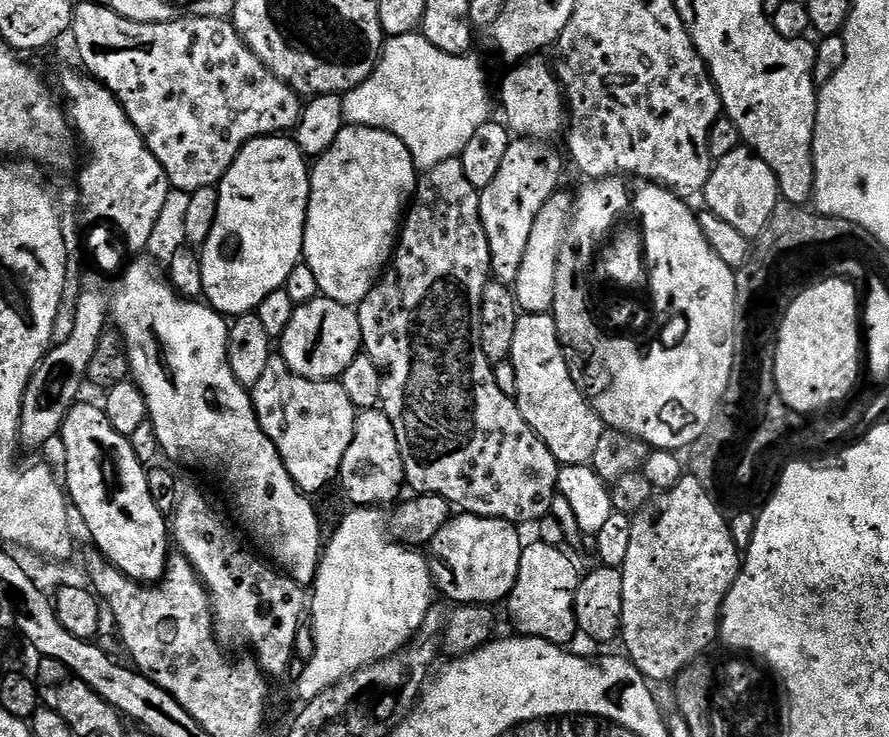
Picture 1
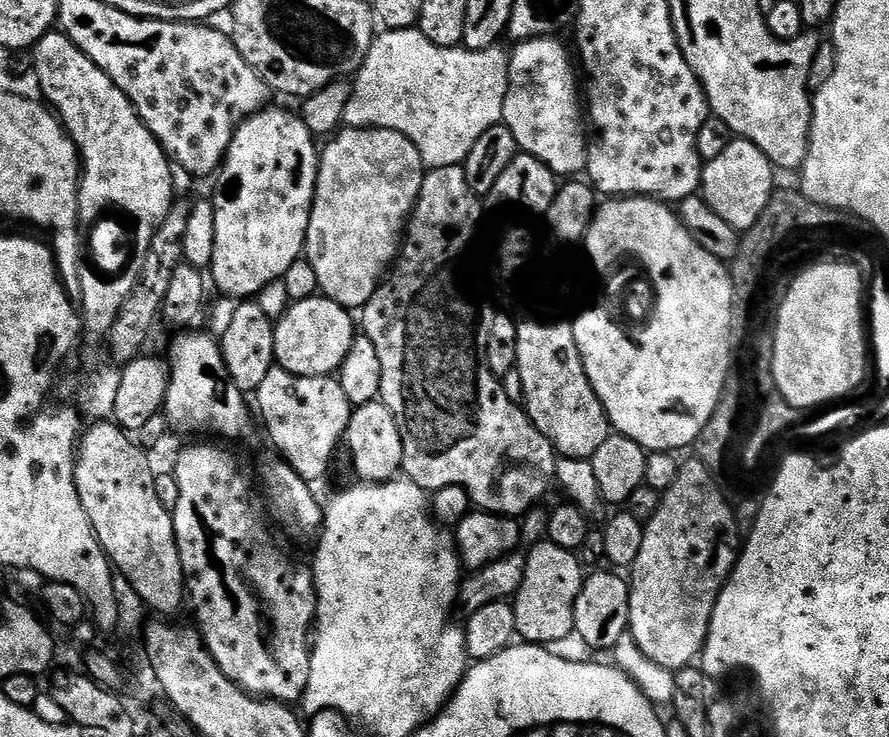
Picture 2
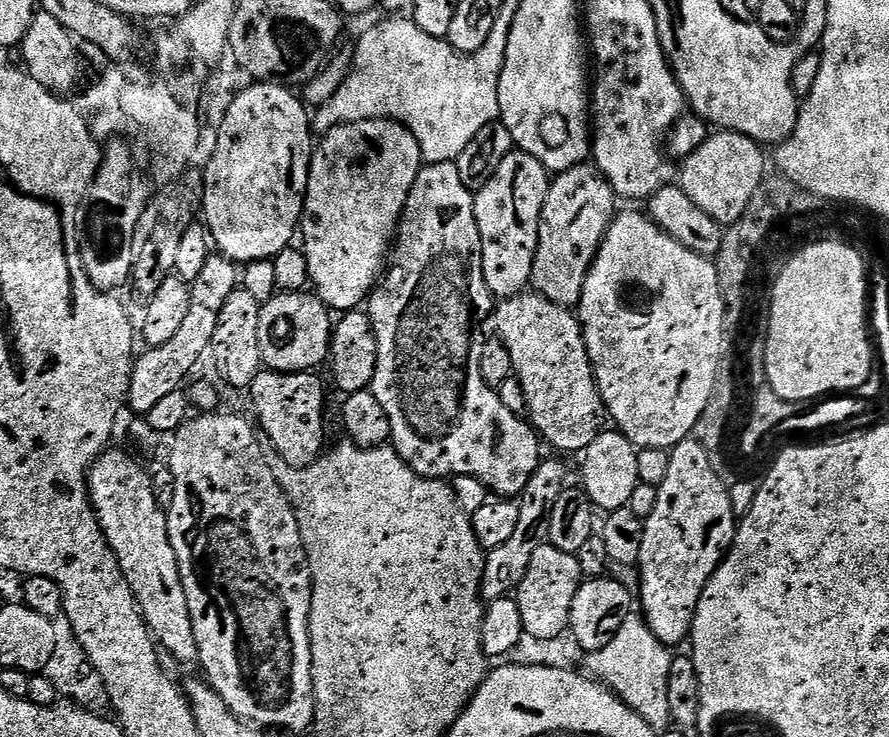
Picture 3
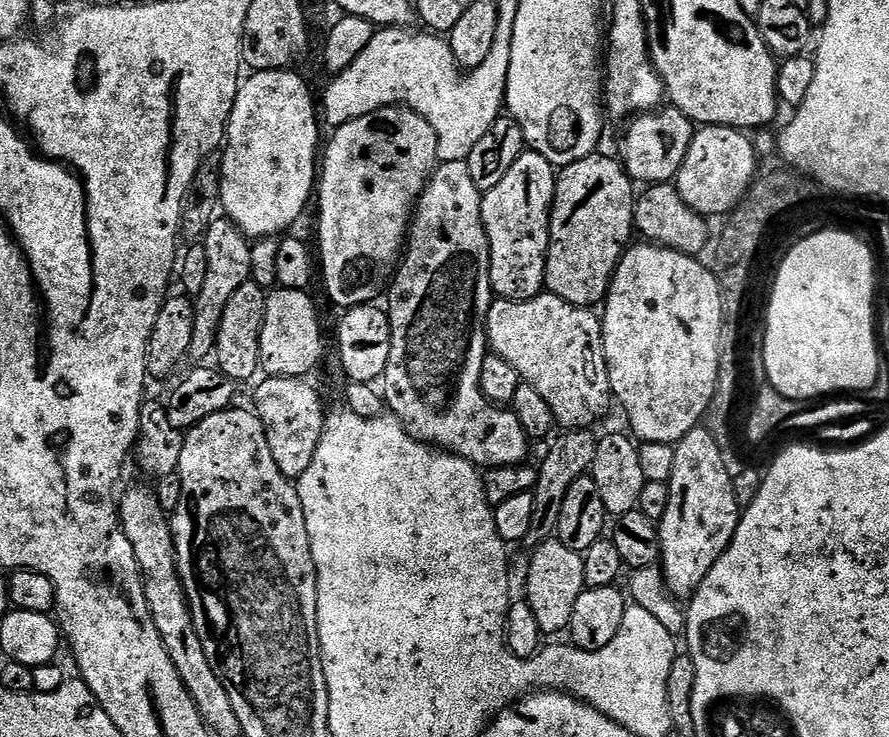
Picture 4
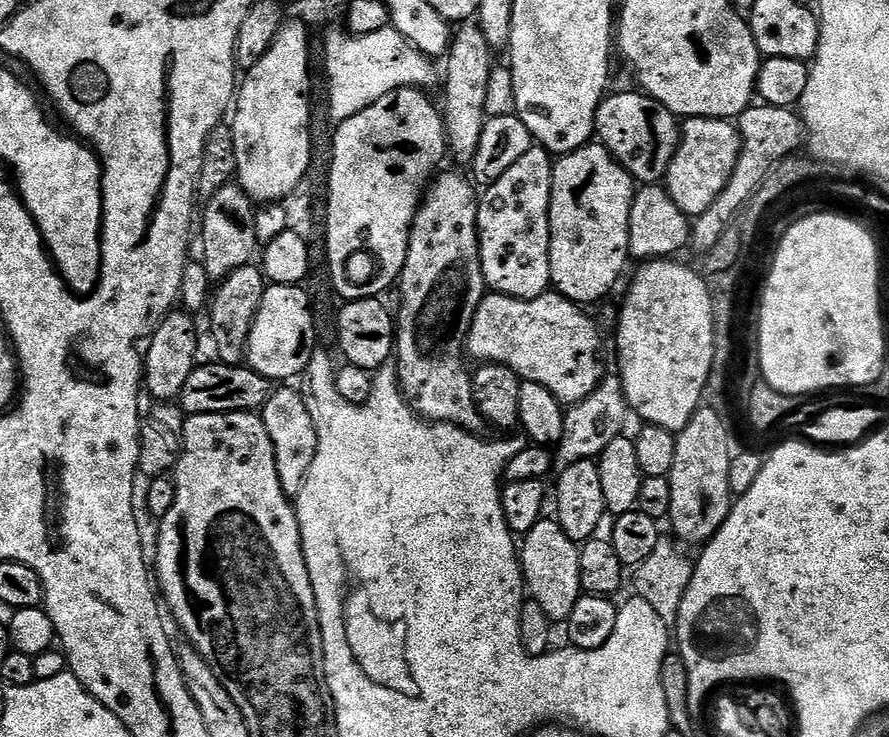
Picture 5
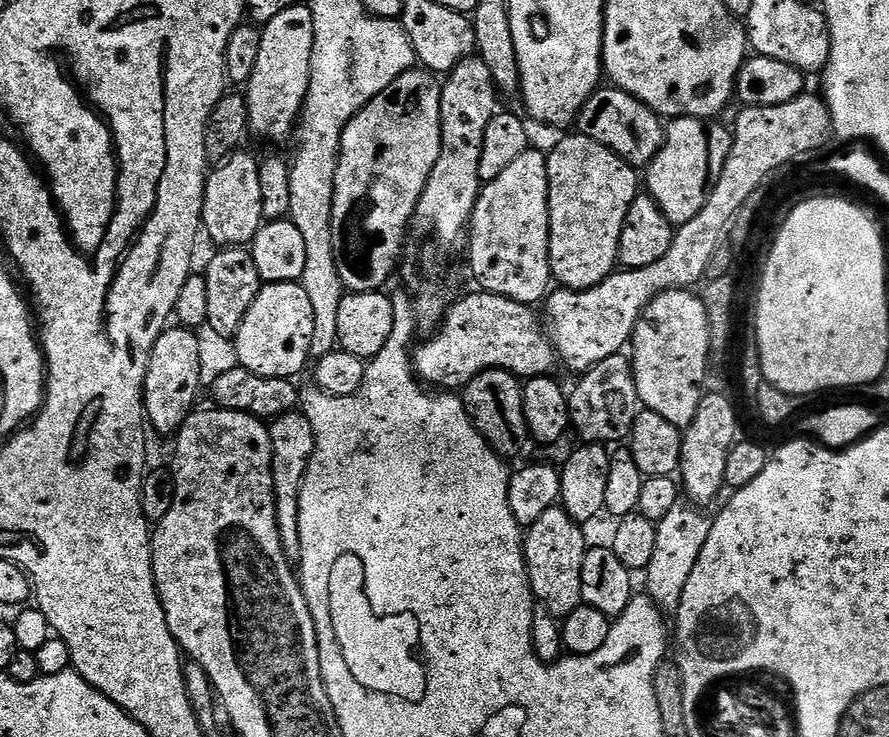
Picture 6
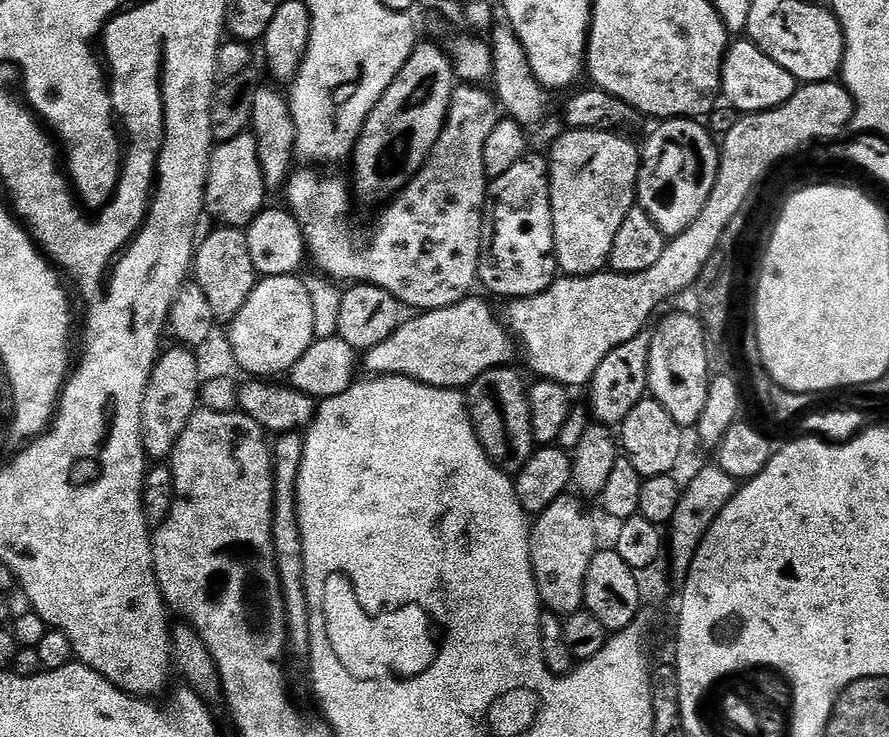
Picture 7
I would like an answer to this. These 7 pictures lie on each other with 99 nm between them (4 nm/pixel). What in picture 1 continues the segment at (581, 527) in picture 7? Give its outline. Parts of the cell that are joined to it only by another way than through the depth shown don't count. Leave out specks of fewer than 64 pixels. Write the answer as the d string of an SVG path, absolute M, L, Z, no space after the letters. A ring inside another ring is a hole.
M539 542L529 543L518 566L518 582L509 594L506 607L512 615L512 624L521 636L533 636L551 644L568 646L578 636L576 626L576 591L582 572L567 556L564 548L546 546Z

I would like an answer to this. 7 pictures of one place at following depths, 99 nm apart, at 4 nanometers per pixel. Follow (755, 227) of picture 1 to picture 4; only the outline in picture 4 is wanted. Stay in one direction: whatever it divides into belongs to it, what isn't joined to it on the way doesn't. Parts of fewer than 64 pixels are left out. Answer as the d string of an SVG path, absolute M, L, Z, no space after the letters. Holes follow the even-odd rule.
M721 124L701 127L693 135L686 162L682 162L674 181L678 194L682 194L682 202L686 202L690 210L705 218L724 218L748 195L758 176L758 153L755 143L744 136L747 135L741 129L727 128Z

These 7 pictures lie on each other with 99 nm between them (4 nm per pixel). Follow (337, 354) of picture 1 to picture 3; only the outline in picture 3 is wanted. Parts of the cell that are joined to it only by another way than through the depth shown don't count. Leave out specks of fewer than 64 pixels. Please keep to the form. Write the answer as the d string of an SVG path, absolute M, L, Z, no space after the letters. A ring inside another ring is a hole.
M307 291L285 292L275 296L273 300L267 301L262 308L264 327L260 329L265 365L273 372L312 372L323 360L325 363L330 356L334 333L333 317L330 318L328 315L330 315L328 305L319 296L309 294Z

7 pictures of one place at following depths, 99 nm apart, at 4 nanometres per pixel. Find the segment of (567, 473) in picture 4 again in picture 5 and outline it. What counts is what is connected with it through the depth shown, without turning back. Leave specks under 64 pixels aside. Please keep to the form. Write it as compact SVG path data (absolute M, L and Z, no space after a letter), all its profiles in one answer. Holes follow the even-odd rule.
M605 375L594 394L582 398L582 402L571 405L565 411L562 438L554 448L555 467L562 469L576 462L597 459L602 450L623 433L626 416L629 414L628 401L624 399L624 387L619 375Z

